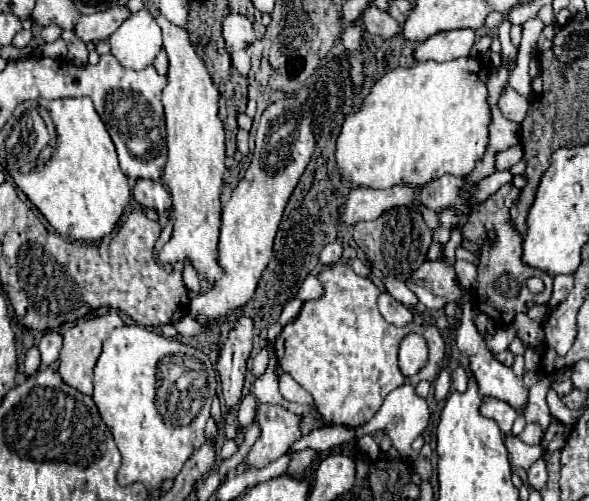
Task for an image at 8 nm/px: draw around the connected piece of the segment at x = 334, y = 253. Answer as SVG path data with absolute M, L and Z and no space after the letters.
M340 242L326 244L324 250L320 252L320 266L338 264L338 262L340 262L340 256L342 256L342 244L340 244Z

